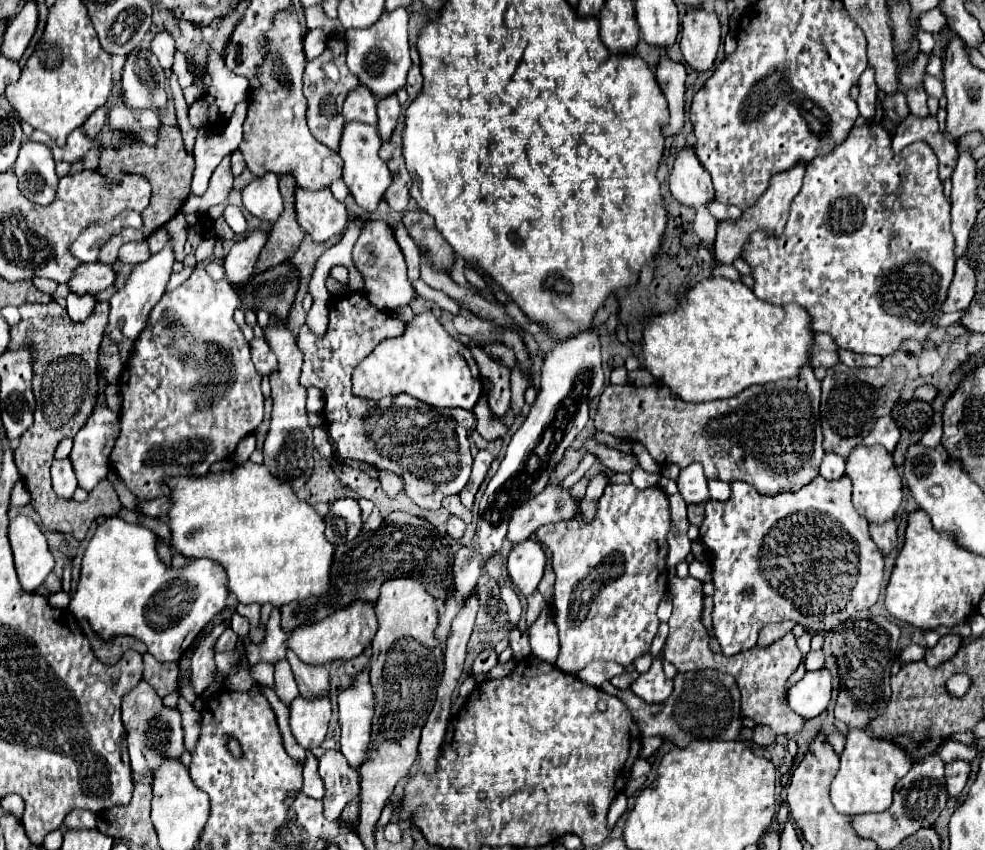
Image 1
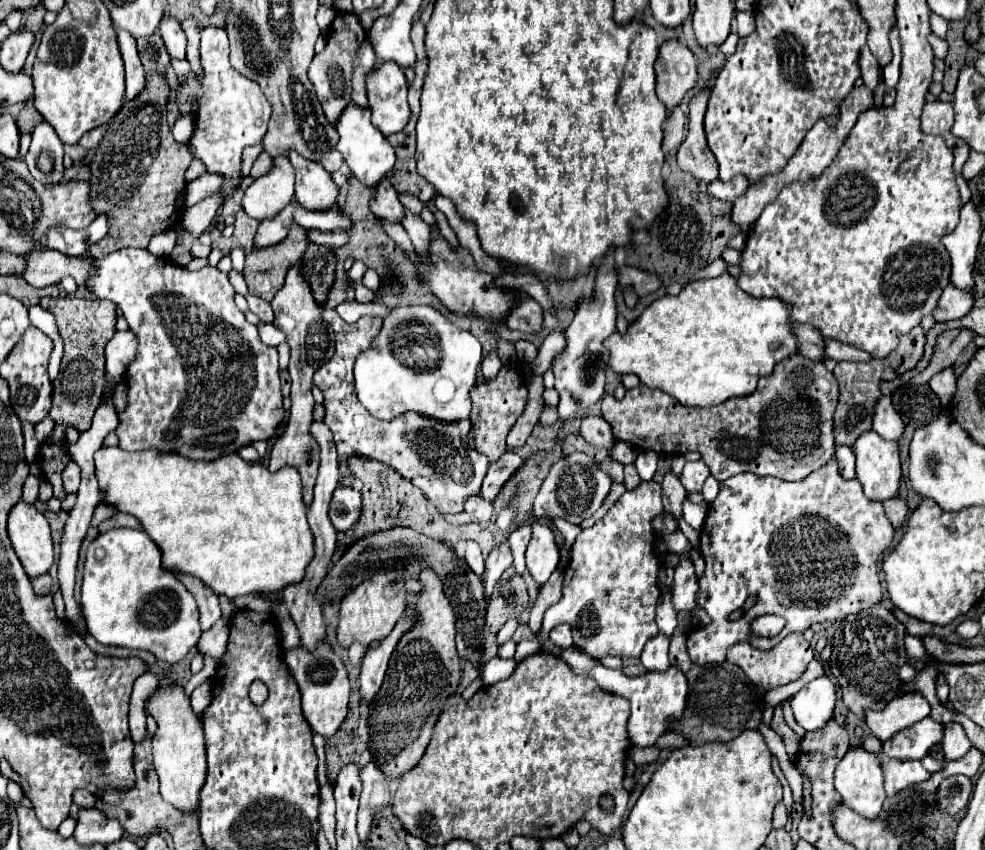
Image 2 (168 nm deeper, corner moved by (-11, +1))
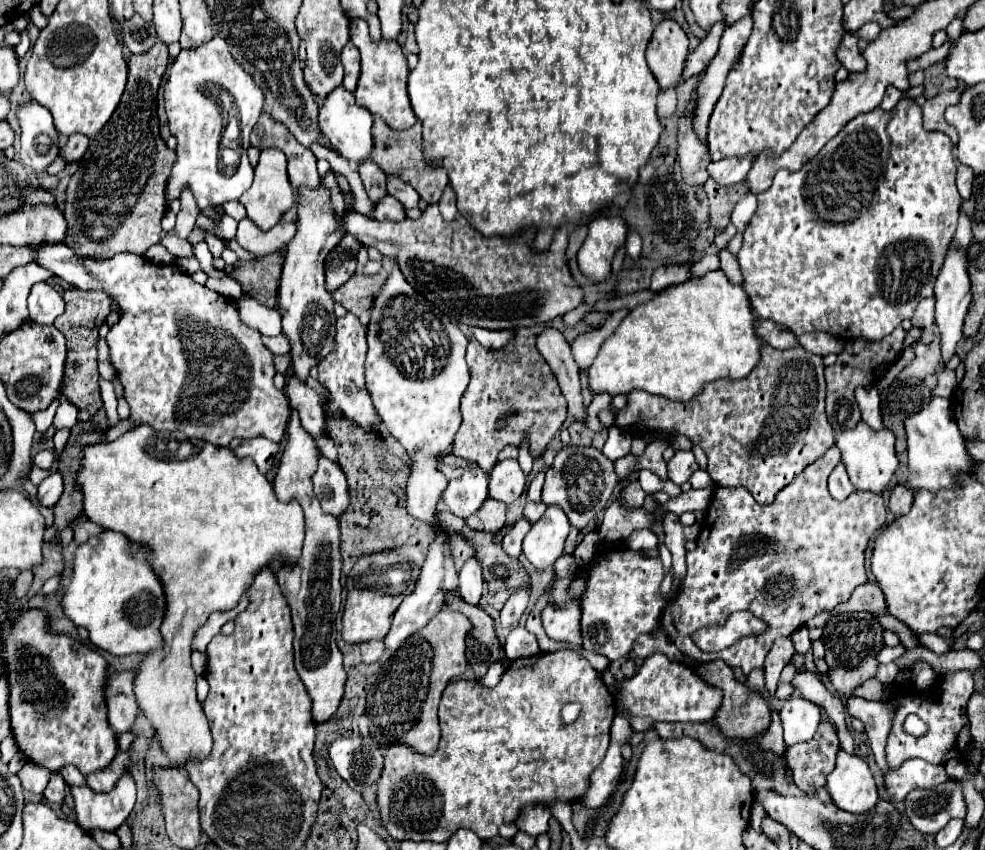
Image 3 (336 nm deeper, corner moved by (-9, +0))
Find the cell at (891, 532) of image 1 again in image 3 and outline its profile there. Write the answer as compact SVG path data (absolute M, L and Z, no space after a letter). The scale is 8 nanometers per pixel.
M896 485L890 493L890 501L888 501L888 509L898 517L898 515L904 515L910 511L912 507L912 499L914 499L914 493L906 487L906 485Z

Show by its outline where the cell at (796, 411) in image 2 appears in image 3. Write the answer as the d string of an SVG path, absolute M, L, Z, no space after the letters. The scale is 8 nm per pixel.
M764 347L762 359L758 367L742 381L718 379L708 383L694 401L678 403L660 395L650 395L646 391L628 393L628 403L624 409L614 409L614 425L622 431L630 431L634 435L646 437L670 437L670 435L686 435L694 445L702 447L708 457L708 475L716 485L722 487L746 487L758 503L772 503L774 495L780 487L786 487L808 467L832 447L834 429L830 427L824 411L826 397L826 379L822 357L808 353L802 347L794 349L774 349Z

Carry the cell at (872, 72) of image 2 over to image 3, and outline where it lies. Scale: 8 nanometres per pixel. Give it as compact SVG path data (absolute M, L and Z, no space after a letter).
M848 31L842 39L842 45L838 47L838 59L840 63L852 71L852 73L860 73L860 71L866 71L866 59L862 55L862 51L858 49L858 35L854 31Z

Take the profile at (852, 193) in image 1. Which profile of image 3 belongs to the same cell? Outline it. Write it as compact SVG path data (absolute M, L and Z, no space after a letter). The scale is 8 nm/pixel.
M904 95L904 97L896 103L896 107L894 107L892 111L884 111L884 109L878 107L878 109L874 109L872 113L862 113L862 115L858 115L856 119L852 119L852 123L848 123L834 139L830 139L830 141L824 145L824 149L816 155L816 159L810 159L800 171L786 171L786 169L780 169L780 171L776 173L772 187L770 187L768 191L764 191L764 193L758 195L758 209L756 209L752 221L750 221L750 225L748 225L746 231L744 231L744 243L742 243L742 249L740 249L740 253L738 253L738 263L740 263L740 269L742 269L742 277L744 277L744 283L742 283L742 285L744 285L744 289L748 291L750 299L752 299L752 305L754 305L754 311L756 311L758 317L762 317L762 319L772 319L772 321L780 323L782 327L794 331L796 335L814 333L814 331L824 331L824 333L832 333L832 335L836 335L836 337L842 337L844 341L848 341L848 339L872 339L872 341L884 339L884 335L888 335L892 329L900 327L904 319L912 319L912 315L914 315L914 311L916 311L916 303L920 303L922 299L934 295L934 283L936 283L936 277L938 277L940 267L942 267L942 263L944 263L946 247L948 247L948 243L952 241L954 231L956 231L960 205L962 205L962 197L960 197L960 193L958 193L958 189L956 189L956 157L954 157L954 153L952 153L950 137L948 137L946 133L932 133L932 131L926 131L926 129L922 127L922 109L920 109L920 105L918 105L914 99L910 99L910 97Z

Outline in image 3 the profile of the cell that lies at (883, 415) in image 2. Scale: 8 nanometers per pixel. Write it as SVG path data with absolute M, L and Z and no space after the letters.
M858 387L856 401L858 401L860 411L862 411L862 421L868 423L876 431L884 429L882 411L880 411L880 395L878 395L876 387Z

